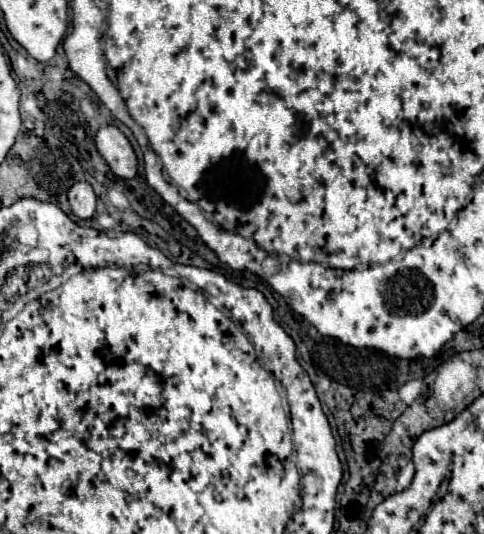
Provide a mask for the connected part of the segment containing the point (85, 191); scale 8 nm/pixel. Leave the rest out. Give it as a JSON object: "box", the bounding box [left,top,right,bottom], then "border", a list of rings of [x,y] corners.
{"box":[69,182,97,218],"border":[[[77,182],[71,186],[69,190],[69,204],[71,204],[71,212],[81,218],[93,218],[95,216],[95,204],[97,204],[97,196],[91,188],[91,184],[87,182]]]}

